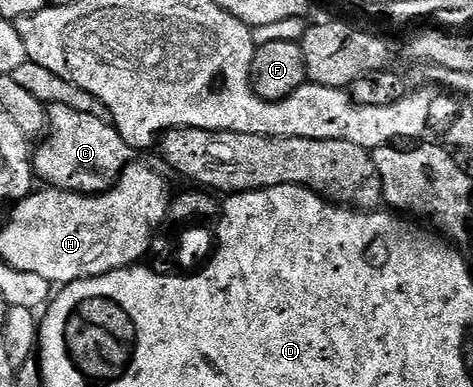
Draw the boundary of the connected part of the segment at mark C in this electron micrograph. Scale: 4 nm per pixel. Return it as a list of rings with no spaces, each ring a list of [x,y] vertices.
[[[63,104],[48,107],[49,129],[40,139],[33,155],[33,168],[38,179],[41,178],[46,187],[54,190],[72,190],[74,194],[96,196],[112,190],[121,173],[129,167],[131,148],[123,140],[112,121],[104,122],[99,116],[87,116],[87,112],[75,112],[75,108],[67,108]]]

